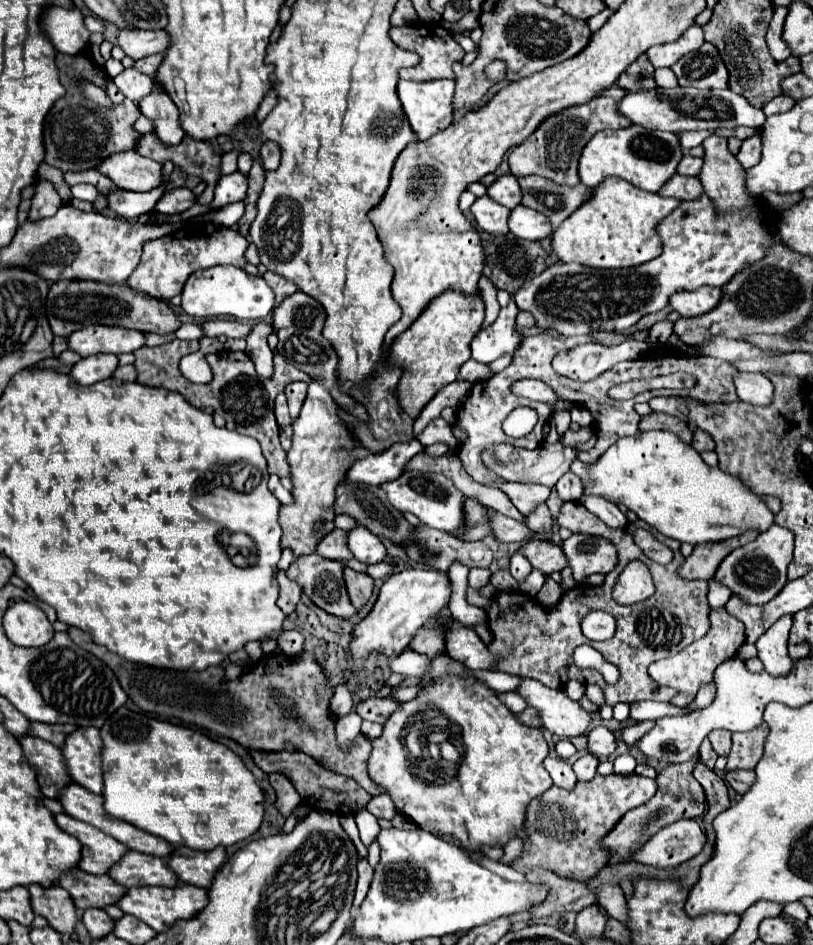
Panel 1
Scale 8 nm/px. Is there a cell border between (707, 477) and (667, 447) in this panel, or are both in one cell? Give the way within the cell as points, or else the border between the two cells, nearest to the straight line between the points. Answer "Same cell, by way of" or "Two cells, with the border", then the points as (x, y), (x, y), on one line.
Same cell, by way of (681, 472)

